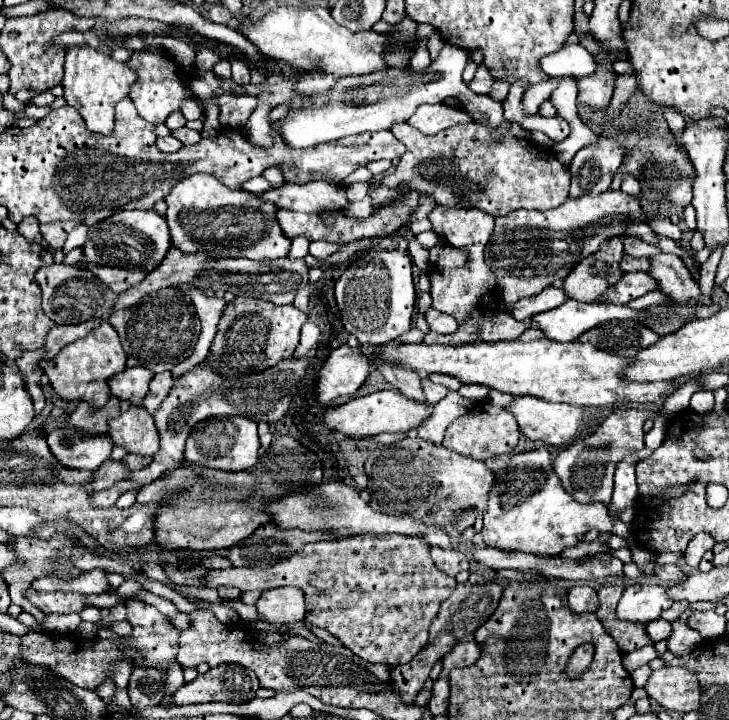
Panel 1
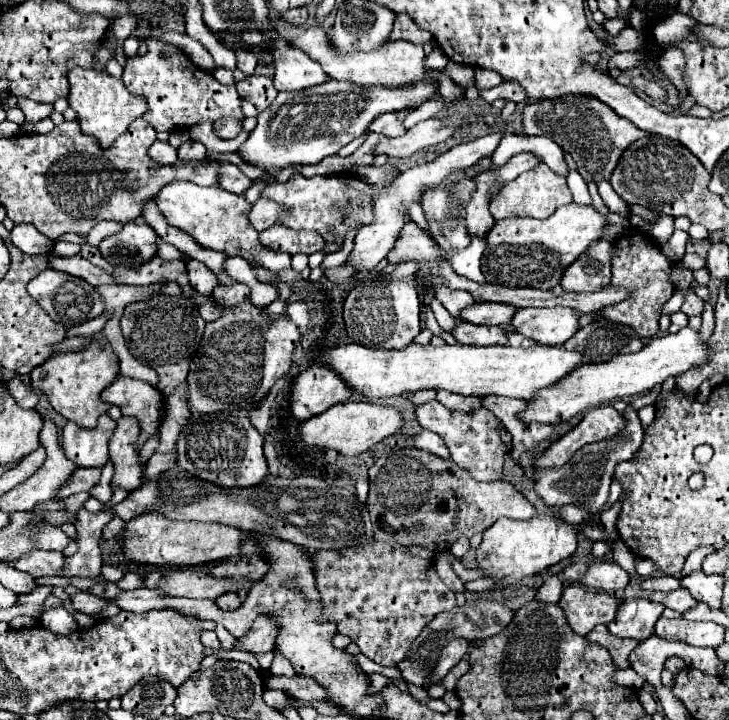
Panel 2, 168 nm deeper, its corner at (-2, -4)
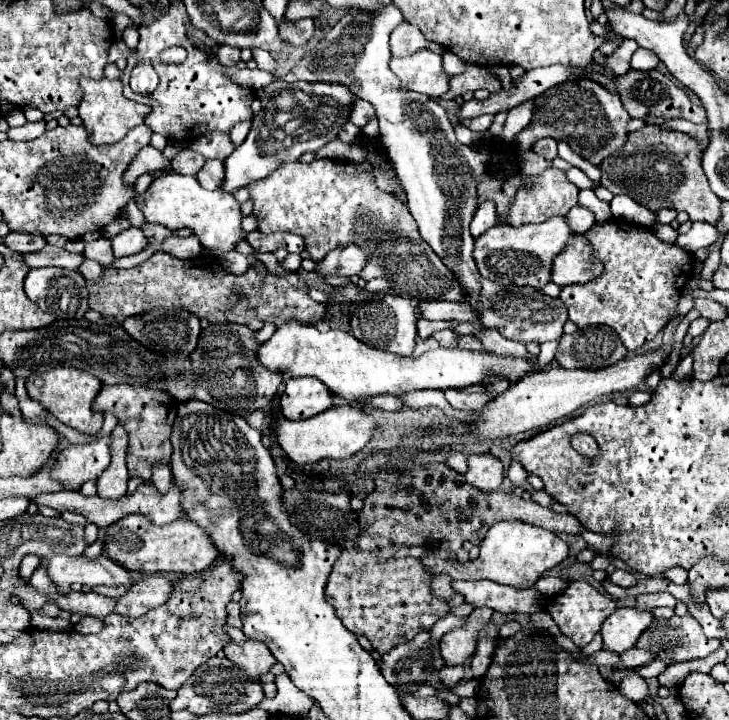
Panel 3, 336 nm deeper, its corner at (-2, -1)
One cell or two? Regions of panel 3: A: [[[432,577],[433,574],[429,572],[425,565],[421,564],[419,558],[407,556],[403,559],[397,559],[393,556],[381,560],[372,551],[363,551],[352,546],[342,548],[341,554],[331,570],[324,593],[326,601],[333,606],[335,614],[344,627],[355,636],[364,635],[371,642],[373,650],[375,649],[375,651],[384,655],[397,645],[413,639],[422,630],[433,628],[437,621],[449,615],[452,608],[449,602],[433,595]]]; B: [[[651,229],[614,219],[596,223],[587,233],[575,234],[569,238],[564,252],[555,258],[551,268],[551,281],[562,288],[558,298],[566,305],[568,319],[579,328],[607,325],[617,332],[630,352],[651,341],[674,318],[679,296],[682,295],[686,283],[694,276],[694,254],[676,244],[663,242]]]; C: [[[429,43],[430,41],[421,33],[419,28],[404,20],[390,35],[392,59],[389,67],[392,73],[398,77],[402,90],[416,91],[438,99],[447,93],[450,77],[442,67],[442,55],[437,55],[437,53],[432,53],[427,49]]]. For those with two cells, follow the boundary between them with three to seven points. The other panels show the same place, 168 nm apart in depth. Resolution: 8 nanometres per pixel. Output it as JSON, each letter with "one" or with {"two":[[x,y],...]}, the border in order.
{"A":"one","B":{"two":[[585,234],[593,254],[603,263],[602,272],[587,282],[561,287]]},"C":{"two":[[426,48],[421,48],[408,55],[392,57]]}}

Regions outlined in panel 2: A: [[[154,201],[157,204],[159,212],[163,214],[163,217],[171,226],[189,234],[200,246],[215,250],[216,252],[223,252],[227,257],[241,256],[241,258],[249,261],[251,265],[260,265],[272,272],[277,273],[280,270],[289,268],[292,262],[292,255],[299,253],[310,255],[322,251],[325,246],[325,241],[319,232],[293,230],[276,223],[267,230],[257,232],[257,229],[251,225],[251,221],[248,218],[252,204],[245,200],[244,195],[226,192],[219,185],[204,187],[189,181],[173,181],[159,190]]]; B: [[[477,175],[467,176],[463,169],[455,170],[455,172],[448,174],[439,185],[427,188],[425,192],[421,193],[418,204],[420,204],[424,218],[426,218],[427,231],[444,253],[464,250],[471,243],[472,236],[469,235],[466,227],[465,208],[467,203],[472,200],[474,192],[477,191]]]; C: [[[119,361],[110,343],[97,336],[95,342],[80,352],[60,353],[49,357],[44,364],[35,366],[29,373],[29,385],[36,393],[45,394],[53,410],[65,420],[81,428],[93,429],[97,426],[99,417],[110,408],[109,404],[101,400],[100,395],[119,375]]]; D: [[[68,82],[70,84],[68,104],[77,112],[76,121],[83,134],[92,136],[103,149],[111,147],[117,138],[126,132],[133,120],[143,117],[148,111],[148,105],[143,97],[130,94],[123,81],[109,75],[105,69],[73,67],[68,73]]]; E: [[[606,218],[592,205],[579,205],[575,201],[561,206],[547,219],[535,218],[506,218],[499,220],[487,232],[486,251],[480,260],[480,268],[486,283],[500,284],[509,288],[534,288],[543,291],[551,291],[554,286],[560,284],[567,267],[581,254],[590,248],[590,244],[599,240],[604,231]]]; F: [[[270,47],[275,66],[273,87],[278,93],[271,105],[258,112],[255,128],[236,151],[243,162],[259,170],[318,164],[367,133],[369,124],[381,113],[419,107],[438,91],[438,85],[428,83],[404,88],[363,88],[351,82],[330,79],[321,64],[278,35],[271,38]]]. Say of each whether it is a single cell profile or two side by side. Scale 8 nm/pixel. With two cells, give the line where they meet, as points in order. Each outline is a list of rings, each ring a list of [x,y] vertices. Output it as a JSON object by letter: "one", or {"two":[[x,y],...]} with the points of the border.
{"A":{"two":[[259,232],[258,241],[264,247],[291,255]]},"B":"one","C":"one","D":"one","E":"one","F":{"two":[[329,79],[299,90],[278,92]]}}

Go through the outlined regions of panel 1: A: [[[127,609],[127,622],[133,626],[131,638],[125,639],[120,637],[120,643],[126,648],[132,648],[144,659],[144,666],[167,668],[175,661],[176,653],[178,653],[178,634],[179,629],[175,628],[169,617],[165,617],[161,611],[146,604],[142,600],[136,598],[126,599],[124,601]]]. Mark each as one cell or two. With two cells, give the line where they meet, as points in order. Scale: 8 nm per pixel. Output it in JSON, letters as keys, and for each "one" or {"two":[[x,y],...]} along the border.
{"A":"one"}

